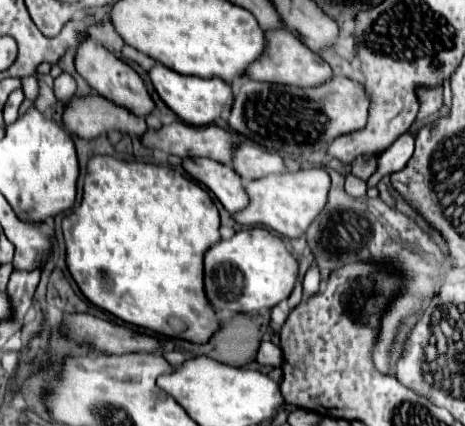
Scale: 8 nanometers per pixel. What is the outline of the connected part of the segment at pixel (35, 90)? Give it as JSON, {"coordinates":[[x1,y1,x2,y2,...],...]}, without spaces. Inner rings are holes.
{"coordinates":[[24,77,22,79,22,91,26,95,26,99,34,101,40,95,40,87,38,87,38,79,36,77]]}

